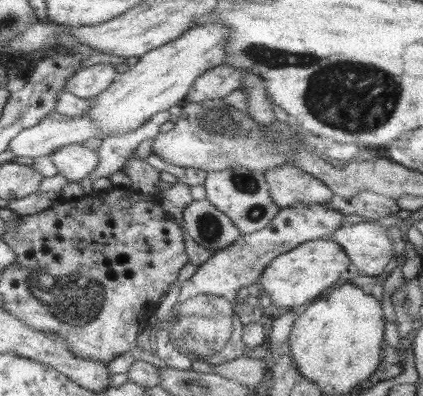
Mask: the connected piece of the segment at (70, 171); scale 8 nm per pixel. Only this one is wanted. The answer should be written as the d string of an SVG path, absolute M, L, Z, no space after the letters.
M83 144L67 145L52 155L54 163L60 168L60 173L71 181L82 181L92 177L97 167L100 167L99 151L85 147Z

